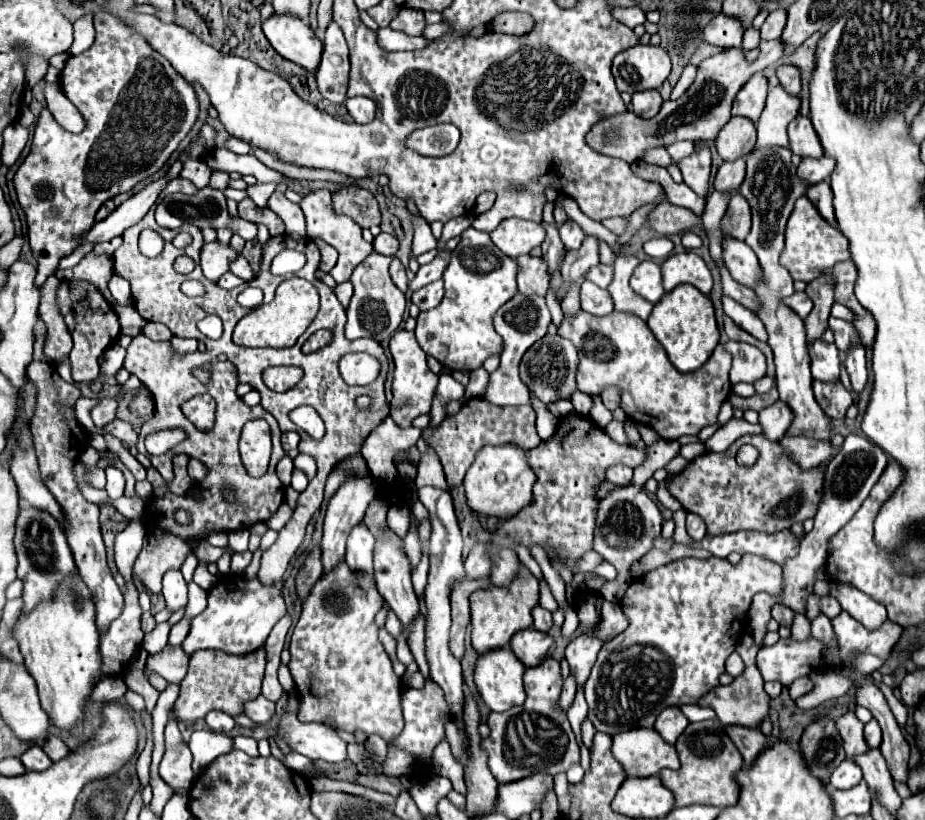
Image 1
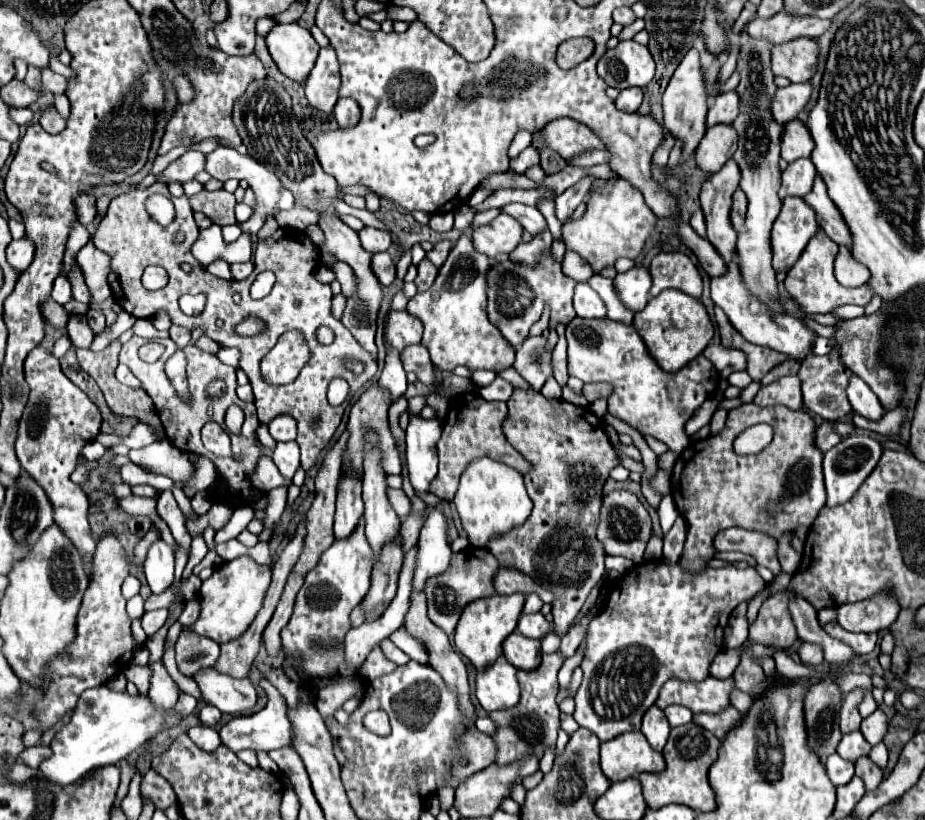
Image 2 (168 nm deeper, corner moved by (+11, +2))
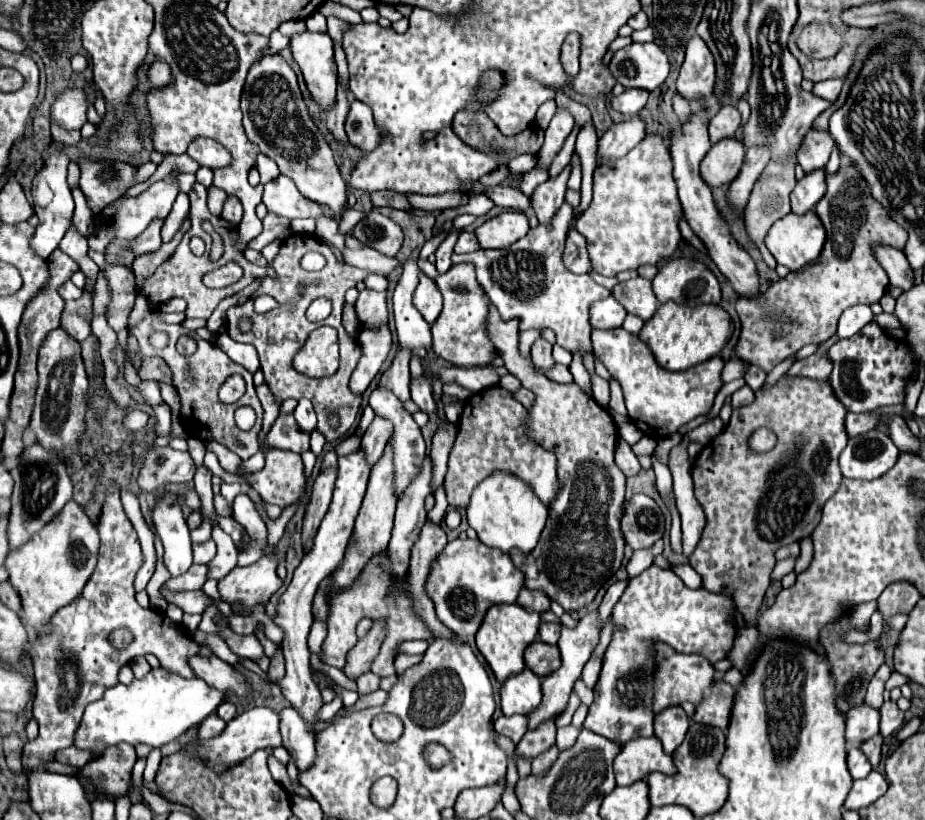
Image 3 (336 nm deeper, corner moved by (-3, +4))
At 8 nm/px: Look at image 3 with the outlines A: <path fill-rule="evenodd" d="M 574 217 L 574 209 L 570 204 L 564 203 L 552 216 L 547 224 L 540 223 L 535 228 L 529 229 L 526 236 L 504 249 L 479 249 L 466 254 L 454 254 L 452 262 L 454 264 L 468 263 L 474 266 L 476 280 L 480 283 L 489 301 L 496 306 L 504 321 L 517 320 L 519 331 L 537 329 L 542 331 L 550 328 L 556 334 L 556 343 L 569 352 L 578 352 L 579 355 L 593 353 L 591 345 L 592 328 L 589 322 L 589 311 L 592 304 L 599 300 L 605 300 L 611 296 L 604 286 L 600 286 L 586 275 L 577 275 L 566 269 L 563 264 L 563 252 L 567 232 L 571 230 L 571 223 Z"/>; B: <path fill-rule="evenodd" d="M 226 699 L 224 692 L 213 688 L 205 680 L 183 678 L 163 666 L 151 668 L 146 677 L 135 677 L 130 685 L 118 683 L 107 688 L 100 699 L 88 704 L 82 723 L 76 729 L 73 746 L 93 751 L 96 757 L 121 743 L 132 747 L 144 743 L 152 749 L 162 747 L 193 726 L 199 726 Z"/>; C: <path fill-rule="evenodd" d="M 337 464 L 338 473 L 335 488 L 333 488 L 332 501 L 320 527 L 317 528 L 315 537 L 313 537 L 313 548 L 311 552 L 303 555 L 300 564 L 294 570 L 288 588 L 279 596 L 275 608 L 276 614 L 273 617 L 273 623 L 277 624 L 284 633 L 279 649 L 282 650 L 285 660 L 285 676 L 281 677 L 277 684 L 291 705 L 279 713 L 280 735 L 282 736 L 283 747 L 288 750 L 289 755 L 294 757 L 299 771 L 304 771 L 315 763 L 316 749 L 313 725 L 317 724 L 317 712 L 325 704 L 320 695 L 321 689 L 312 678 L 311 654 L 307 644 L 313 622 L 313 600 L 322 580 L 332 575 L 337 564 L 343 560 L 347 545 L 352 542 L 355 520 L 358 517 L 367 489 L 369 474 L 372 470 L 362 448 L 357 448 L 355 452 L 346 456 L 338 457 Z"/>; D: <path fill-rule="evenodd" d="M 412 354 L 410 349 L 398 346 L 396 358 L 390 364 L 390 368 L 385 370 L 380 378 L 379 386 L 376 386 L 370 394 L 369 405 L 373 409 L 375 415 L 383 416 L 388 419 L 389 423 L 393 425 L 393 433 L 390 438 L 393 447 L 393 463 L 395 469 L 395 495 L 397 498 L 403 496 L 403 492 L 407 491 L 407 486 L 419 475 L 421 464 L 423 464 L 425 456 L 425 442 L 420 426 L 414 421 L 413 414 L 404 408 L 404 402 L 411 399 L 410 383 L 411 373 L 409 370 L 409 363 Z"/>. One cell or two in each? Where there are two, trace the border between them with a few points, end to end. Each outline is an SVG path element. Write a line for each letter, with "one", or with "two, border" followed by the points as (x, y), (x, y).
A: one
B: one
C: two, border (291, 707), (301, 717), (312, 726)
D: two, border (379, 386), (387, 387), (403, 403)

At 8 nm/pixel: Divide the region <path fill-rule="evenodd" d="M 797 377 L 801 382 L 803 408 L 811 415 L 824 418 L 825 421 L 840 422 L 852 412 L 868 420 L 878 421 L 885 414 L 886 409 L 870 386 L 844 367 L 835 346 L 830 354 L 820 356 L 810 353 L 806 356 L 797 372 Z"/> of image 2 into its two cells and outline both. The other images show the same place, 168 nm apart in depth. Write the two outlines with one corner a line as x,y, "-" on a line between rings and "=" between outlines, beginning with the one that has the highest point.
834,346
827,355
820,356
810,353
803,360
797,372
797,377
801,382
803,408
811,415
820,416
830,423
840,422
853,412
846,394
846,385
852,376
853,373
842,364
837,347
=
853,375
848,379
846,394
854,413
872,421
883,418
886,409
870,386
866,385
859,376

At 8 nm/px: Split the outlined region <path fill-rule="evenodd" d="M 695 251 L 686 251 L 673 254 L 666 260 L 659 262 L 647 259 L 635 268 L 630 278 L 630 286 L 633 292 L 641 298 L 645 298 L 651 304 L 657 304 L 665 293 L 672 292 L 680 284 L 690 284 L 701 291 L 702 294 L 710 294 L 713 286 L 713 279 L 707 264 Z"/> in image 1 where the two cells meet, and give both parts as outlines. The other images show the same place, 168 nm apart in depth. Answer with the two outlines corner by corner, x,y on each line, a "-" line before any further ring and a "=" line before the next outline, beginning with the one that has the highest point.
686,251
673,254
662,261
660,270
665,292
672,292
680,284
690,284
702,294
710,294
713,279
703,260
695,251
=
647,259
635,268
630,278
633,292
651,304
657,304
666,293
659,262

